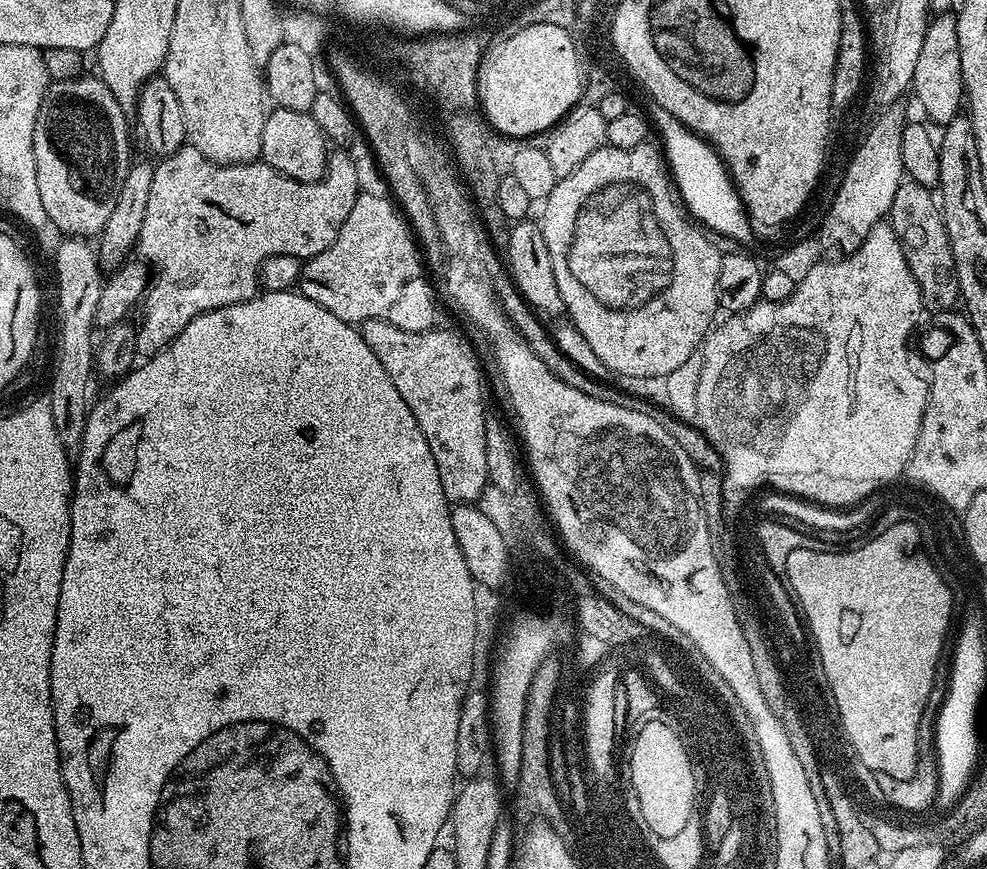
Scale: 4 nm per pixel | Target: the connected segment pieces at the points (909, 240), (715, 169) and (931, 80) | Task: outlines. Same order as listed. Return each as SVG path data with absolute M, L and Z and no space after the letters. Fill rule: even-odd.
M907 178L901 180L887 219L894 230L896 241L902 246L906 266L910 266L910 274L914 274L914 282L918 282L921 305L927 311L929 308L930 311L941 314L955 309L960 300L958 274L954 266L950 238L946 234L944 218L933 189Z
M655 102L650 106L649 119L655 129L657 127L662 131L664 157L673 176L673 183L688 211L703 227L713 233L718 232L744 244L754 240L756 235L749 224L748 212L737 196L732 196L732 189L728 188L726 167L716 164L716 160L712 160L711 152L704 148L703 142L696 144L696 140L691 137L692 130L674 118L668 110Z
M937 13L929 21L922 48L919 50L911 91L925 114L938 123L938 126L949 124L955 116L959 115L964 95L957 24L953 13Z

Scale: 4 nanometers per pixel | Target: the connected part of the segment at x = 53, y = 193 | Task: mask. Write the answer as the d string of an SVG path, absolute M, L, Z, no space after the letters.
M81 74L73 80L57 80L49 87L40 107L34 126L34 162L38 178L38 194L42 194L42 206L46 206L49 225L64 232L68 238L96 238L106 226L106 218L118 202L118 190L128 173L129 117L118 106L118 98L101 80L99 75Z

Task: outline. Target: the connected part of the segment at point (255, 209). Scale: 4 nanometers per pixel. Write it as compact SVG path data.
M191 146L163 157L154 170L150 202L146 202L146 218L142 218L142 234L138 241L139 255L154 269L154 279L142 299L144 313L140 316L140 328L138 324L135 329L136 356L156 356L167 344L174 342L174 338L182 334L186 318L194 314L194 308L210 311L257 296L262 265L269 256L297 256L307 262L311 256L329 248L338 238L342 222L350 218L354 202L362 192L360 172L350 157L347 151L333 151L328 157L324 179L309 184L284 176L263 162L219 165Z

